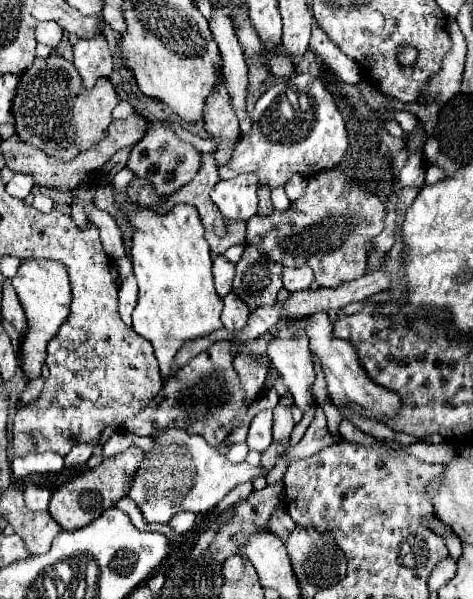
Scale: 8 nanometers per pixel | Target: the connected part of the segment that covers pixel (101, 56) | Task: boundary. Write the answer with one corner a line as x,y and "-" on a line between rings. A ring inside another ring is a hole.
103,34
93,38
79,38
73,46
73,64
83,78
85,88
93,88
97,78
109,76
113,70
113,56

